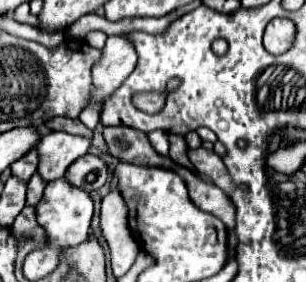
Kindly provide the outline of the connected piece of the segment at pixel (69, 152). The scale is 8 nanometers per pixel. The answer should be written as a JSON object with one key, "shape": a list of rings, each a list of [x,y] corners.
{"shape":[[[49,132],[37,146],[39,166],[37,172],[45,182],[63,178],[67,166],[85,156],[91,140],[83,136],[71,136],[67,132]]]}

